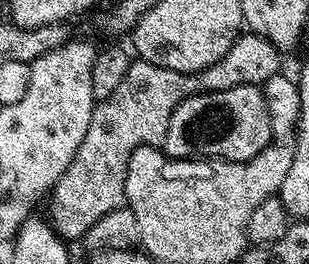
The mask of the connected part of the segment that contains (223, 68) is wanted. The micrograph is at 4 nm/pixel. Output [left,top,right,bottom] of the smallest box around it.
[48,32,282,242]

